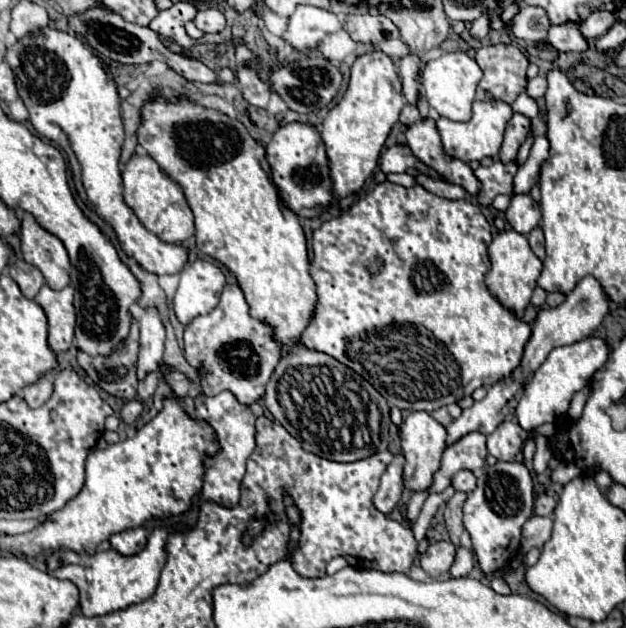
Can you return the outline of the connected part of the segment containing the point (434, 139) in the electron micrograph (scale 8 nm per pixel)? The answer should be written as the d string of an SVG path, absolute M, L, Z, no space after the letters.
M432 118L420 120L418 124L410 126L404 132L404 138L406 138L406 144L410 146L412 154L422 164L432 168L440 178L444 178L450 184L462 186L468 194L476 194L480 190L480 182L476 180L470 166L444 152L440 134L438 134Z

